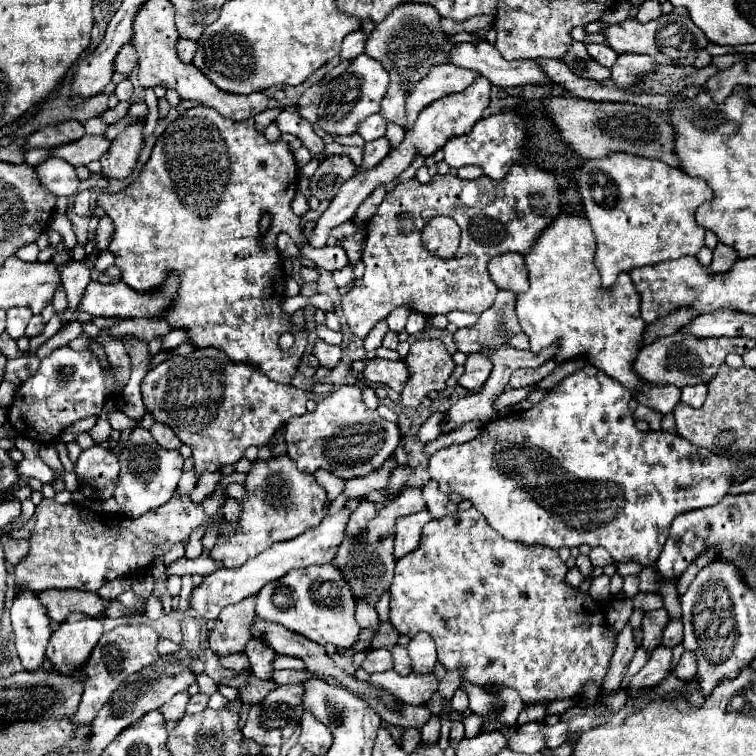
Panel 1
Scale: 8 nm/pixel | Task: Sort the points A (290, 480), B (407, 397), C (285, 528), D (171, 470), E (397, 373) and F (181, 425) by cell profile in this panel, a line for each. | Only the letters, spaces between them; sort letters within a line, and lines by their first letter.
A C
B
D
E
F

